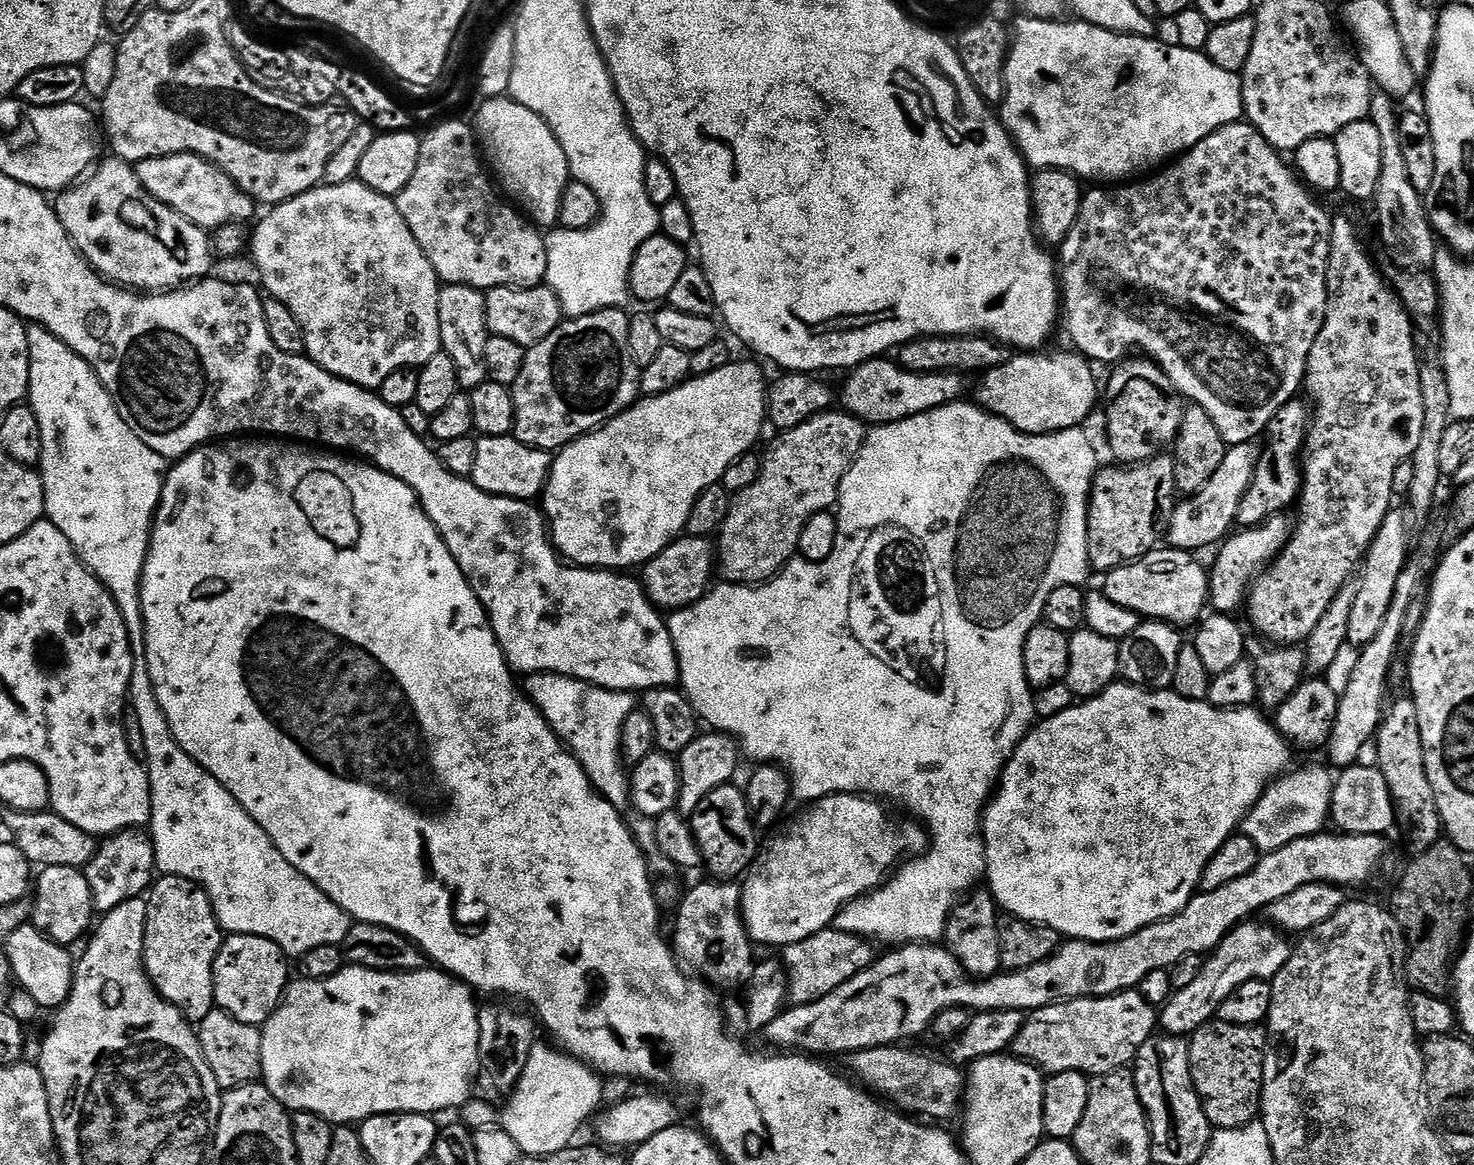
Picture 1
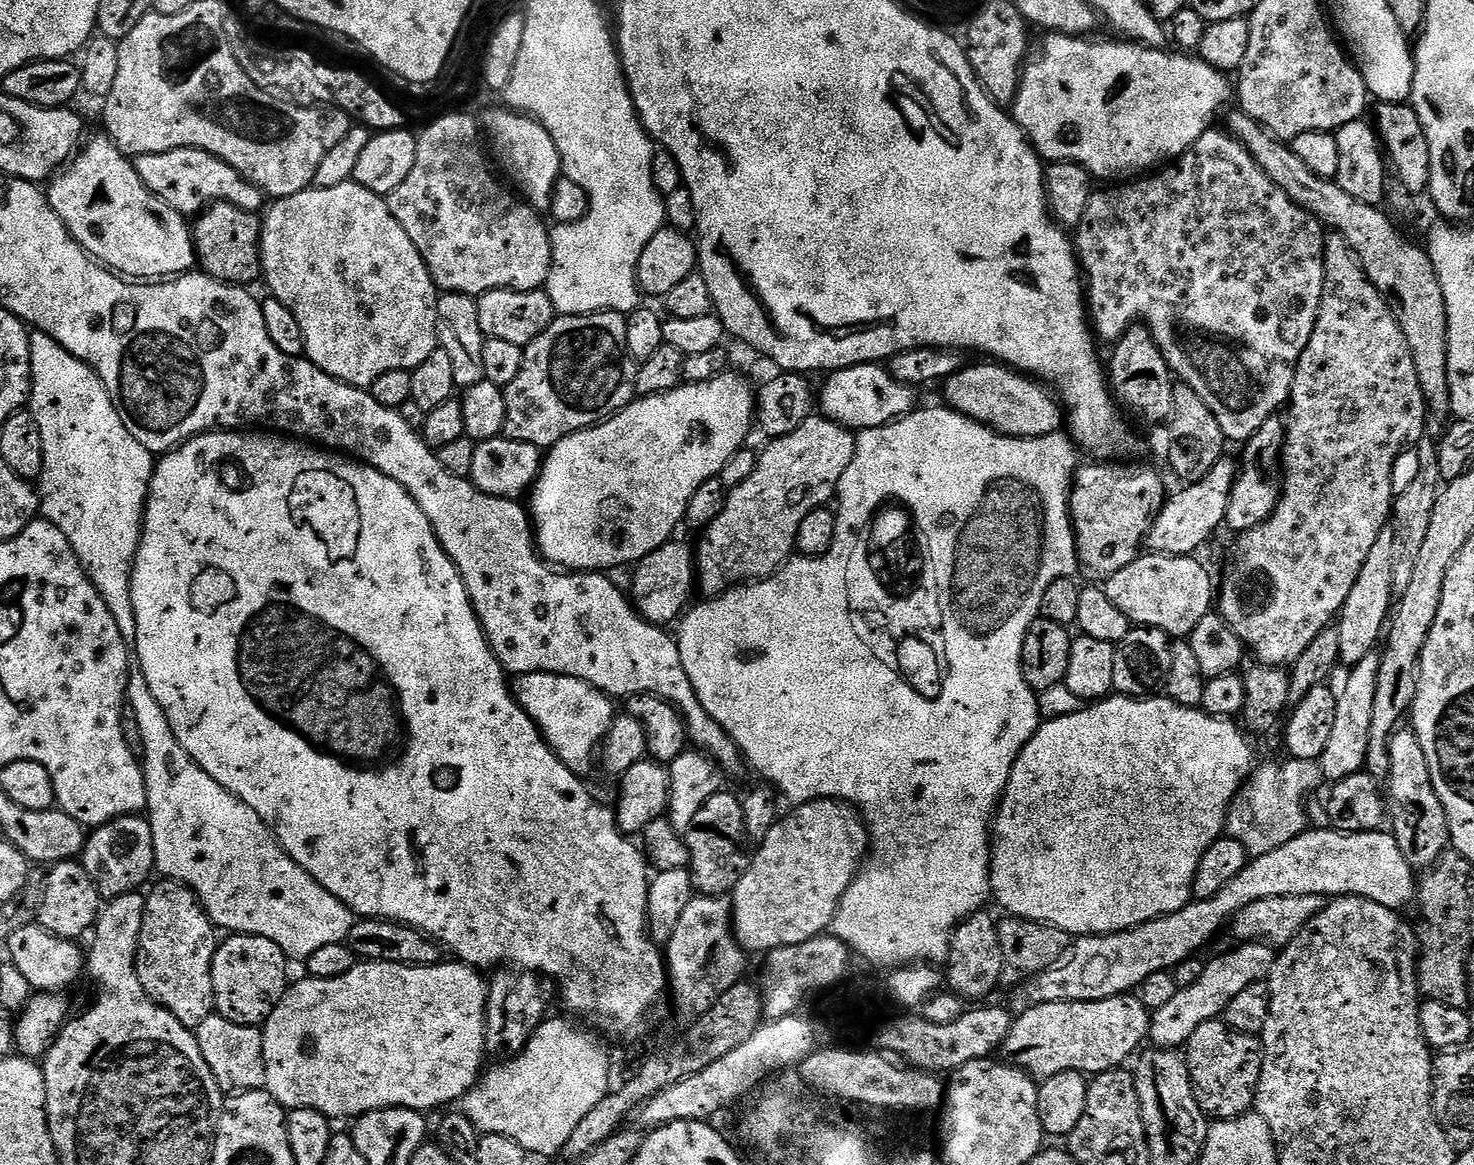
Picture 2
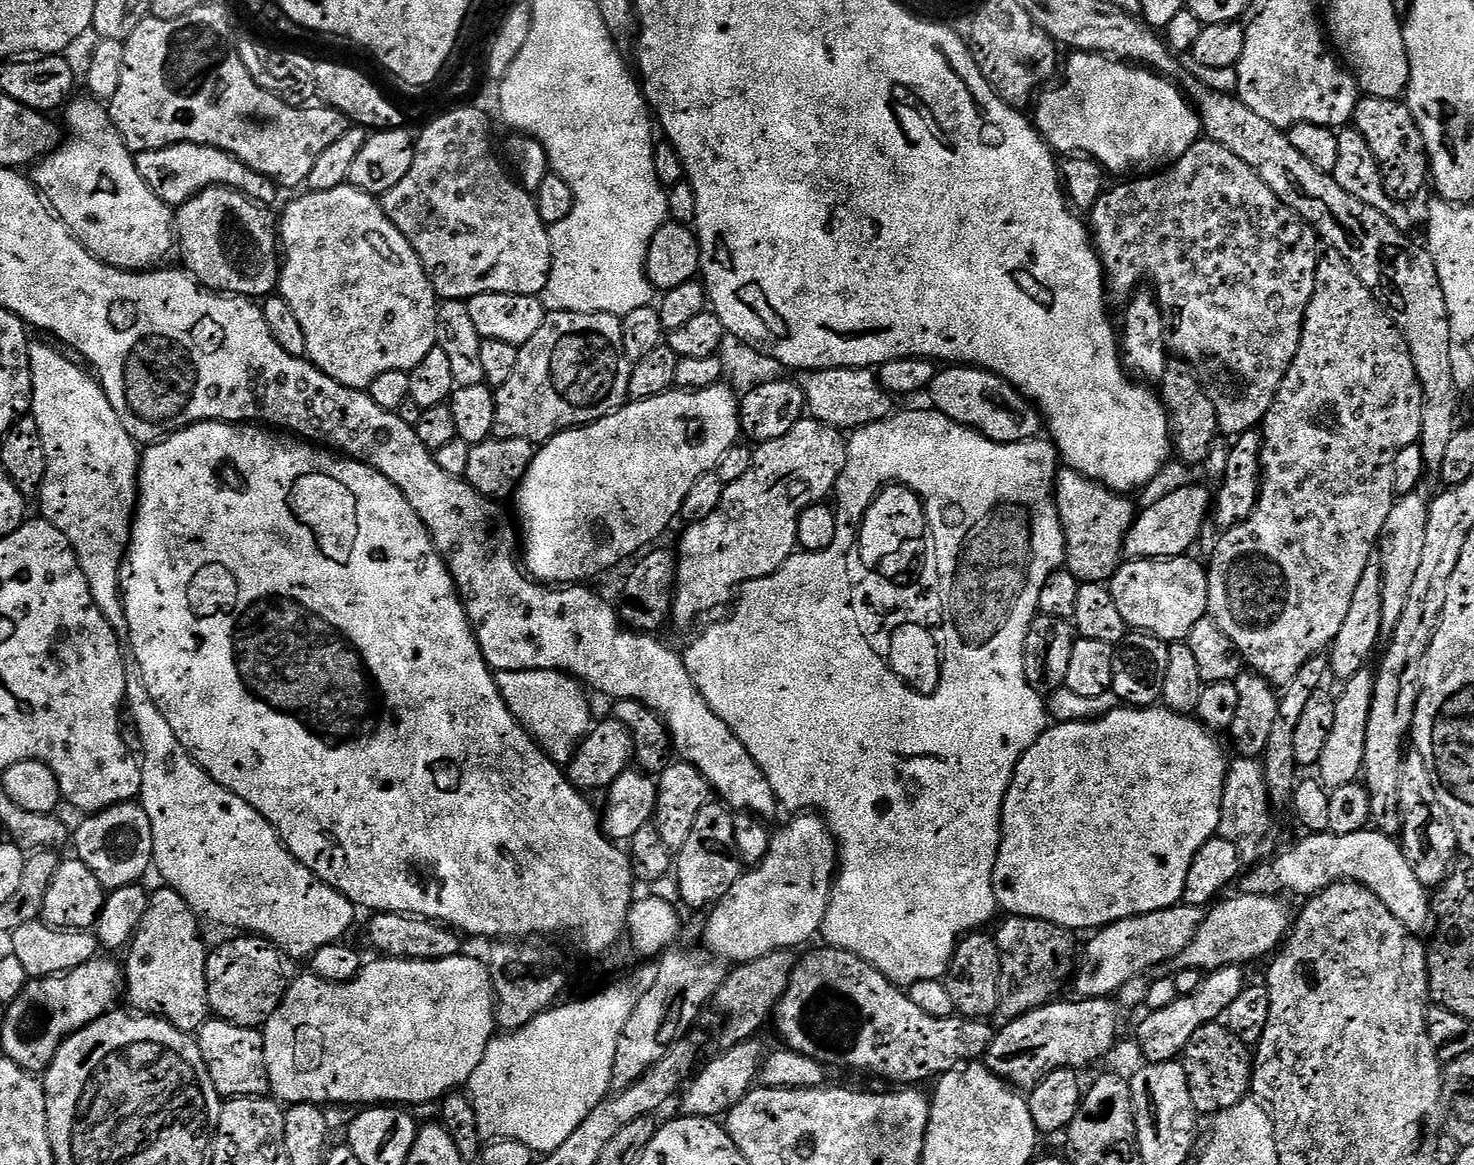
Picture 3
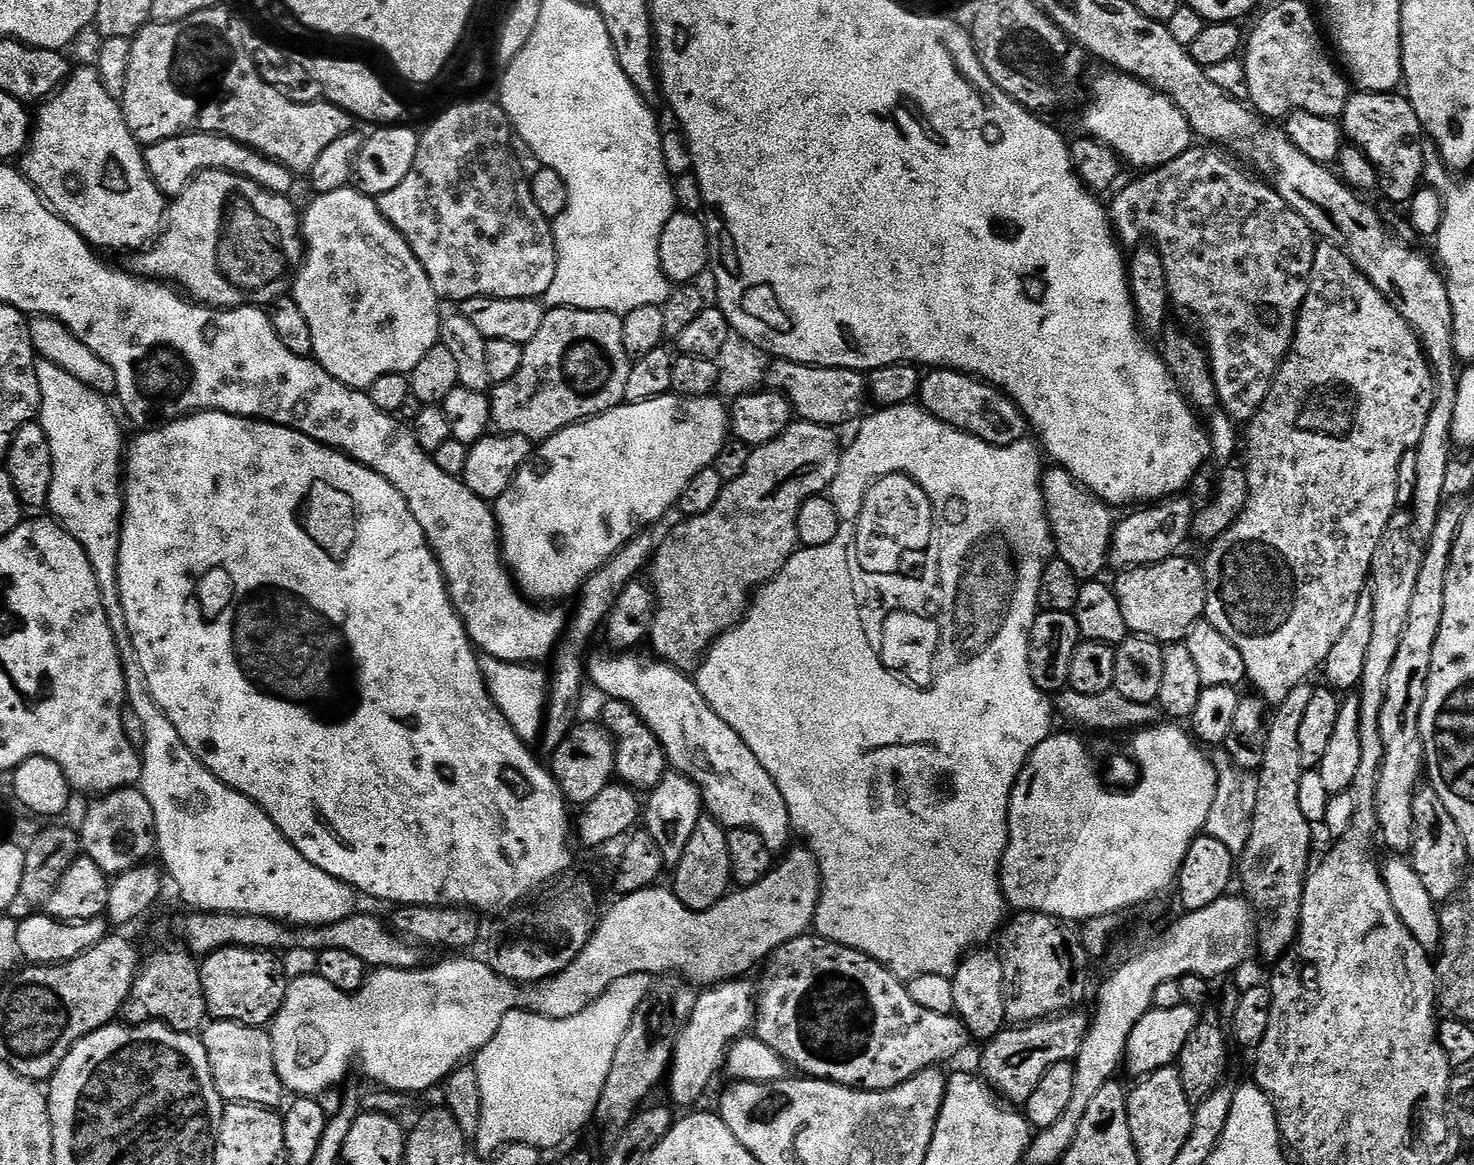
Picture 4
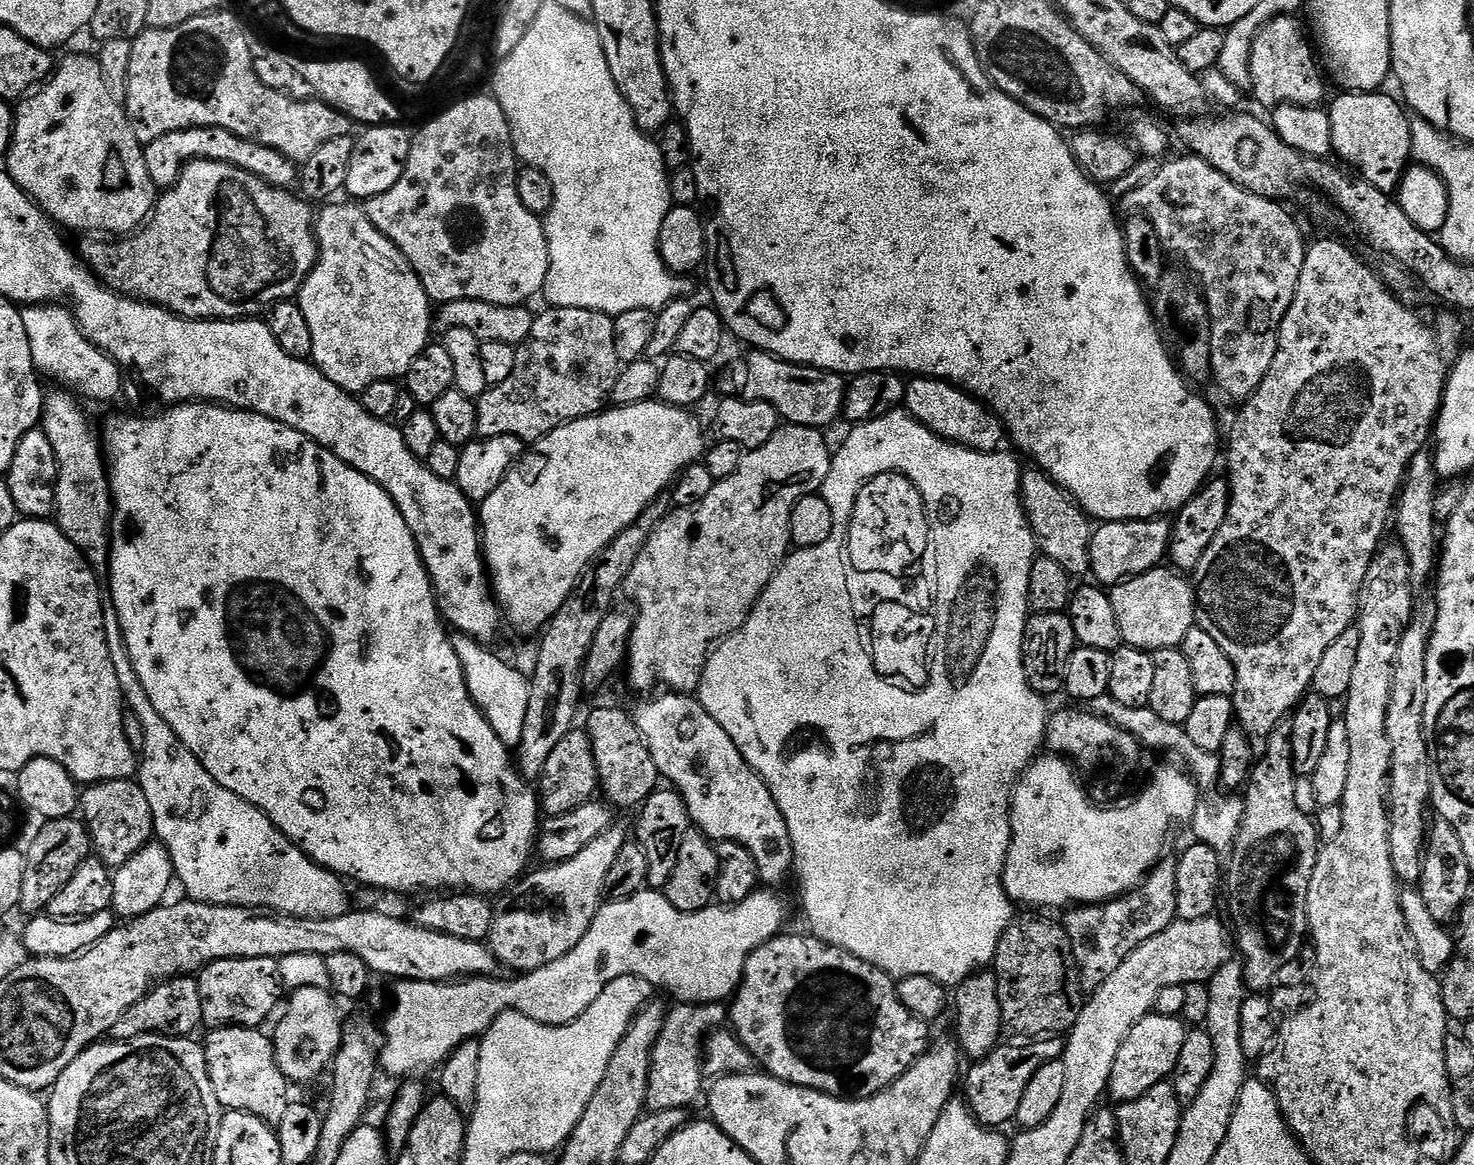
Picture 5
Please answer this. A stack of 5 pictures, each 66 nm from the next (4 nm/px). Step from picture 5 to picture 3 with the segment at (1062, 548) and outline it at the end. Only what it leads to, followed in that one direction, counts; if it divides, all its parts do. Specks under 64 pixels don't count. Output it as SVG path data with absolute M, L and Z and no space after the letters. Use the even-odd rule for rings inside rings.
M1064 466L1056 474L1056 509L1064 531L1066 568L1081 584L1104 584L1120 569L1124 540L1138 515L1127 495L1112 492L1105 484Z

